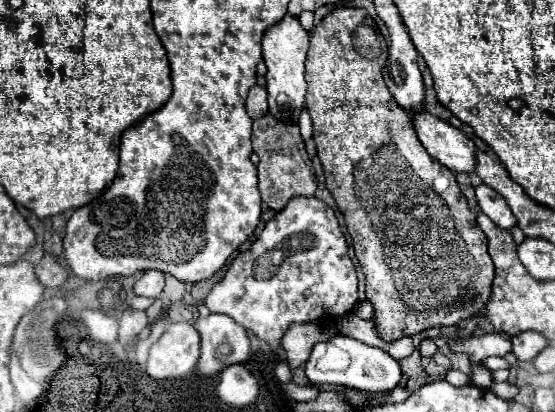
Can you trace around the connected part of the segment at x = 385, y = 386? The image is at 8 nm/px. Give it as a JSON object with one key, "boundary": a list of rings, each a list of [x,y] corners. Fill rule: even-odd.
{"boundary":[[[334,336],[330,340],[318,342],[312,348],[312,354],[304,366],[306,378],[312,386],[318,384],[344,384],[350,388],[358,388],[364,392],[384,392],[384,390],[394,390],[400,384],[402,372],[398,362],[388,356],[380,348],[366,346],[354,338],[348,336]]]}

